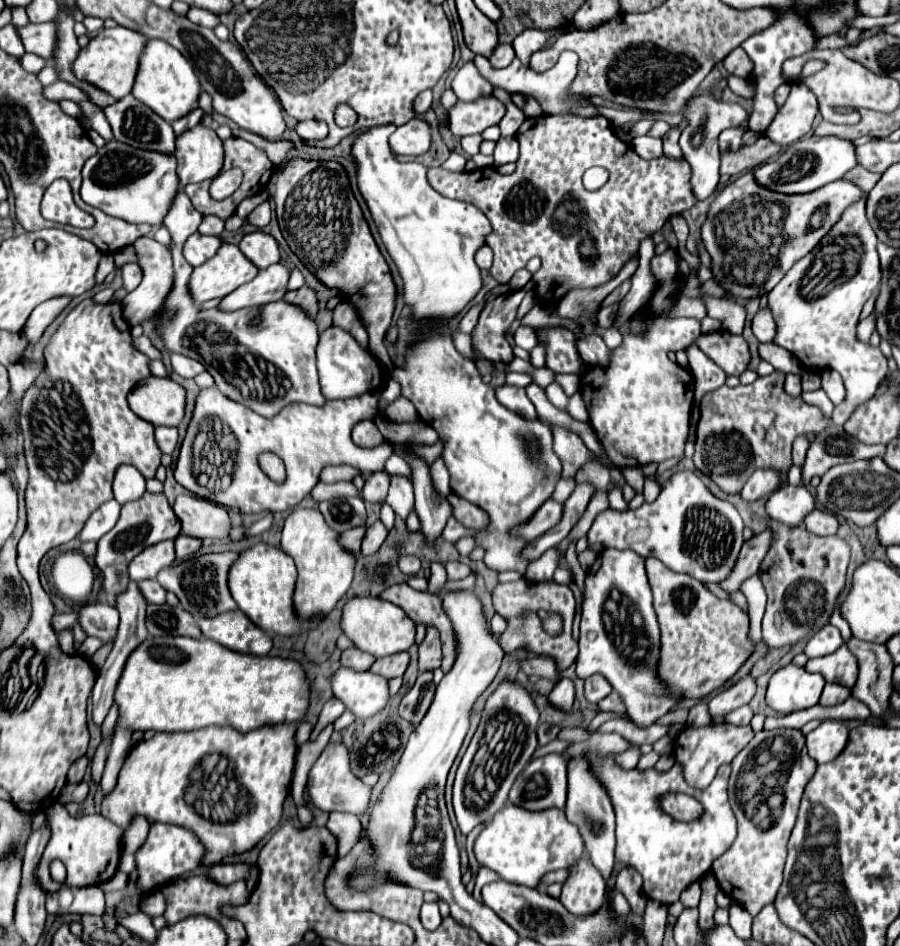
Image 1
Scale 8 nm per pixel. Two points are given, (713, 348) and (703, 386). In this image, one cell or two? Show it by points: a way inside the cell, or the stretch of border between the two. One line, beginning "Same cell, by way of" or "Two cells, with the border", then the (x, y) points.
Two cells, with the border (695, 343), (705, 353), (705, 355), (708, 356), (708, 358), (710, 358), (710, 360), (713, 360), (729, 376)

